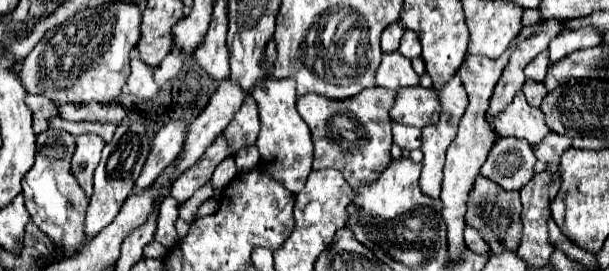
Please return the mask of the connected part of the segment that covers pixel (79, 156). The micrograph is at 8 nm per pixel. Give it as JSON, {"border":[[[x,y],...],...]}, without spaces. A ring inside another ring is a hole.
{"border":[[[84,133],[84,135],[76,137],[72,173],[88,197],[92,195],[92,175],[94,175],[94,167],[98,165],[104,145],[106,143],[102,141],[102,137],[98,137],[94,133]]]}

